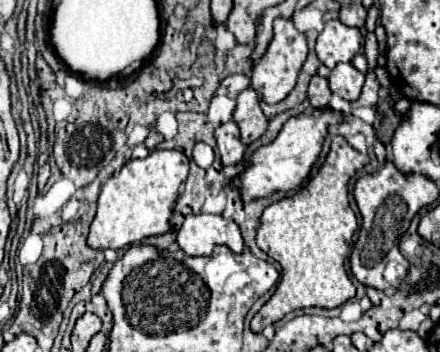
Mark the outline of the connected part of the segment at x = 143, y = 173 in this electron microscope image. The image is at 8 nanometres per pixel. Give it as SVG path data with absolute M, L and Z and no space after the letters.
M155 150L143 160L129 160L119 174L111 176L107 184L103 184L87 244L99 250L119 250L149 236L165 234L171 228L169 218L179 196L179 184L185 182L187 174L189 158L179 150Z

